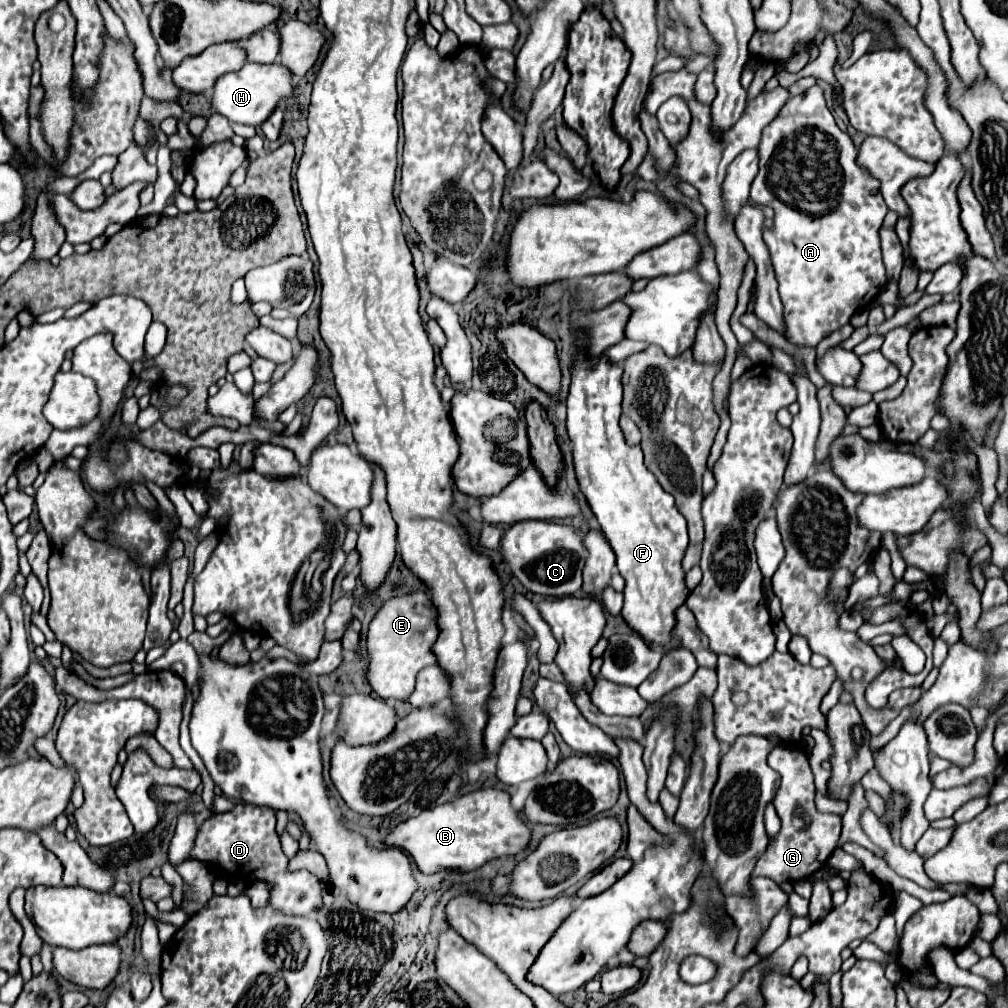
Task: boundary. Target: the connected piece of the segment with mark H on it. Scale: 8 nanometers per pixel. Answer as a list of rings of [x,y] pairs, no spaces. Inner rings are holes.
[[[246,64],[240,72],[226,74],[214,84],[212,110],[236,124],[262,126],[262,120],[270,118],[270,112],[274,112],[278,104],[286,108],[288,102],[294,100],[296,84],[298,80],[294,80],[294,74],[282,64]]]

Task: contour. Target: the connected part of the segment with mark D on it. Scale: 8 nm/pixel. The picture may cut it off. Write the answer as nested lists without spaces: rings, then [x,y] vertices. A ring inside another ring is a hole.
[[[238,802],[230,812],[210,814],[198,830],[192,856],[210,864],[216,874],[226,880],[236,880],[238,876],[244,882],[260,880],[270,884],[268,904],[284,916],[310,918],[310,910],[318,910],[324,906],[322,882],[306,870],[288,870],[288,858],[280,848],[280,840],[276,834],[276,816],[272,808]]]

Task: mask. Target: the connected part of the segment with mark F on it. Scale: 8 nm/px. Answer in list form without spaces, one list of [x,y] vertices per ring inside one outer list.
[[[578,346],[572,356],[572,380],[566,406],[576,476],[616,554],[616,566],[626,580],[622,618],[650,648],[660,648],[664,654],[678,650],[682,642],[672,632],[678,624],[676,610],[690,594],[682,568],[682,558],[688,550],[688,528],[674,504],[674,496],[646,468],[642,448],[630,446],[622,438],[618,426],[622,416],[622,364],[610,362],[604,354],[588,356],[586,348]]]

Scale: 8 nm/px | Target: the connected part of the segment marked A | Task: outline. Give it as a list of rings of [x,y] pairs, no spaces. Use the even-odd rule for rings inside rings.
[[[812,86],[800,96],[790,98],[774,122],[762,132],[760,170],[752,182],[752,200],[774,208],[774,228],[764,232],[776,280],[780,284],[780,298],[784,302],[786,334],[792,344],[818,346],[820,340],[850,322],[850,316],[870,306],[872,296],[886,286],[886,272],[878,230],[888,212],[880,194],[880,182],[856,166],[856,146],[850,136],[842,132],[826,106],[820,86]],[[806,128],[818,128],[826,136],[798,136]]]

